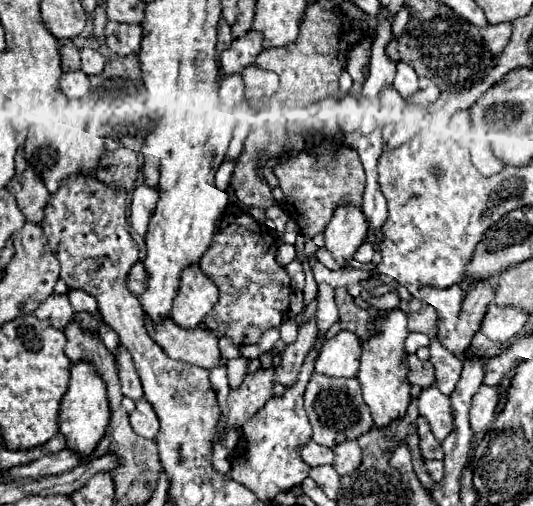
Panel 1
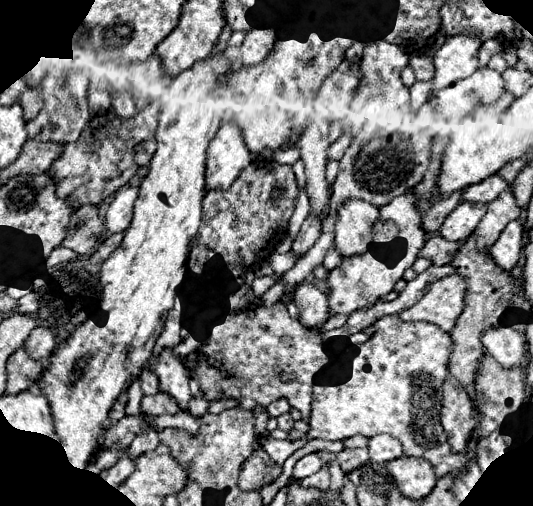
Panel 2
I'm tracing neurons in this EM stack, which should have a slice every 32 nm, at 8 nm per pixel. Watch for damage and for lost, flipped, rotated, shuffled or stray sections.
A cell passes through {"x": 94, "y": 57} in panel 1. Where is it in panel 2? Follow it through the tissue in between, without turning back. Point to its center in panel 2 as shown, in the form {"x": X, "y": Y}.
{"x": 28, "y": 303}

